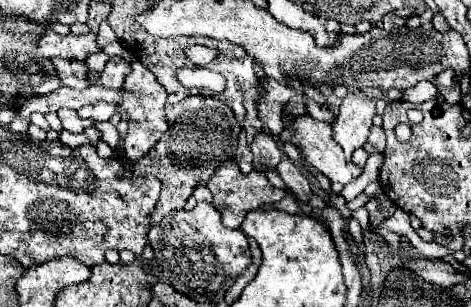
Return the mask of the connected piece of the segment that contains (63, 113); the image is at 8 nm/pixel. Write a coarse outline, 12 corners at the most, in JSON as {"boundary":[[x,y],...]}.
{"boundary":[[59,109],[63,129],[83,133],[87,123],[73,109]]}

